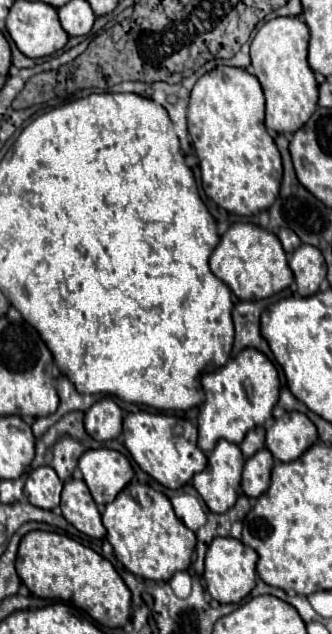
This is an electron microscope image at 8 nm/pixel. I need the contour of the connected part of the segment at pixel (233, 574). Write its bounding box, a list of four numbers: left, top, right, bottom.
[202,537,256,603]

